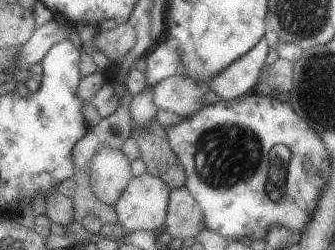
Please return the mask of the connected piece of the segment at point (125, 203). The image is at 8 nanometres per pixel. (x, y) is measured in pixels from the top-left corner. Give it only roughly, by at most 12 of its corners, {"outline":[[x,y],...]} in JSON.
{"outline":[[149,172],[114,206],[126,232],[163,231],[172,189]]}

